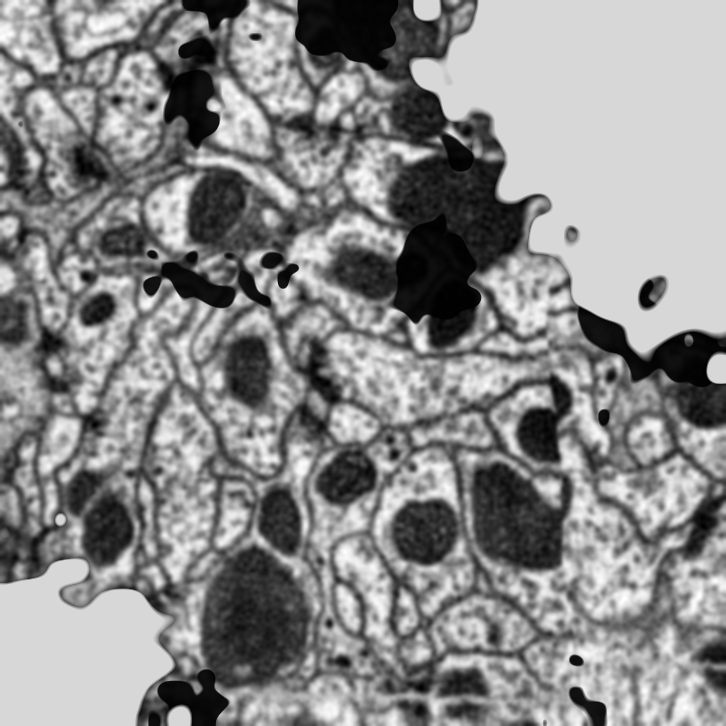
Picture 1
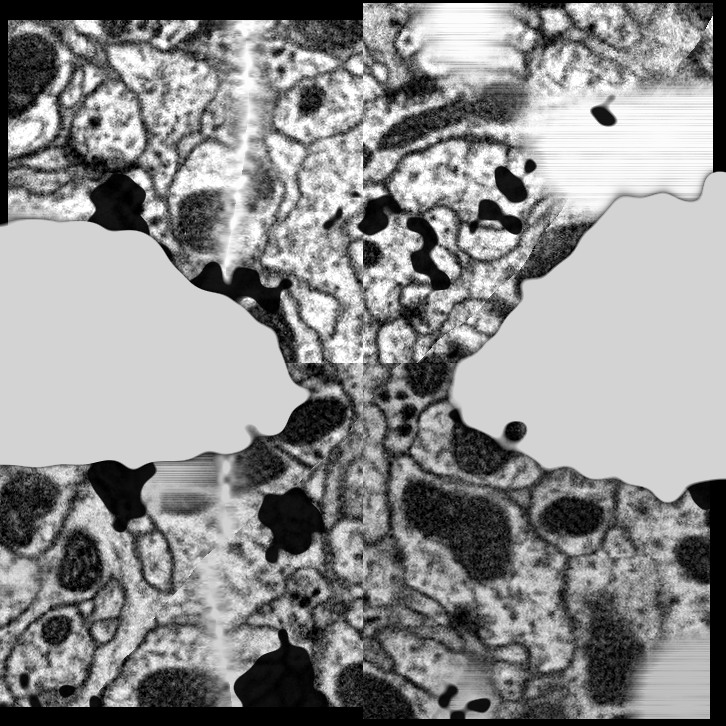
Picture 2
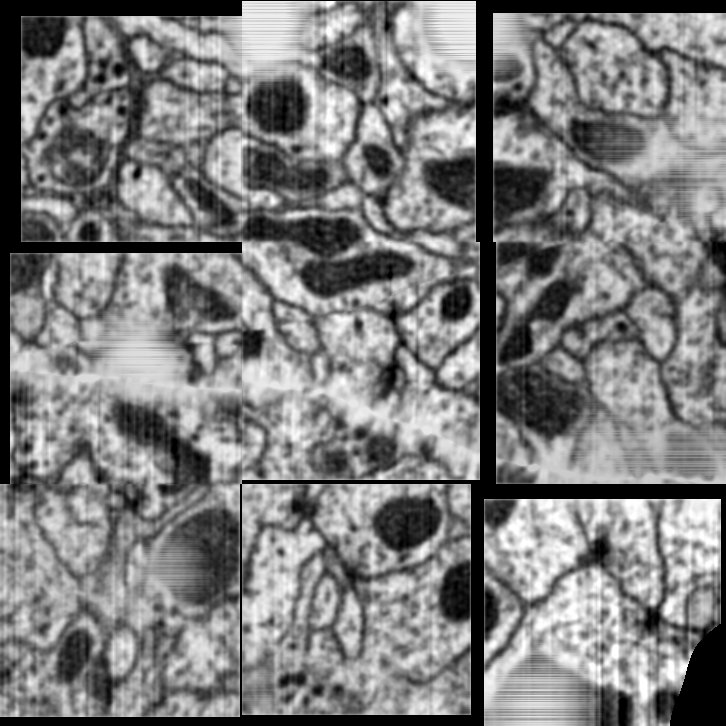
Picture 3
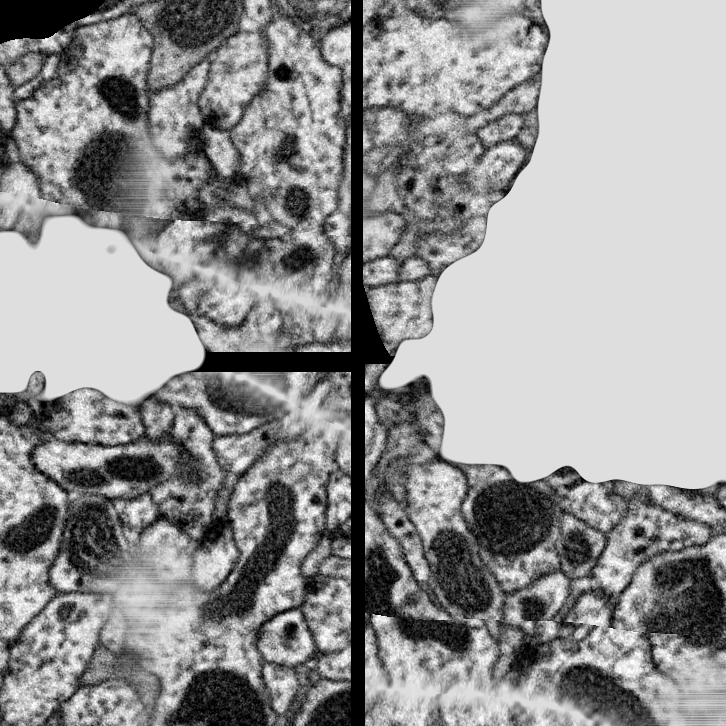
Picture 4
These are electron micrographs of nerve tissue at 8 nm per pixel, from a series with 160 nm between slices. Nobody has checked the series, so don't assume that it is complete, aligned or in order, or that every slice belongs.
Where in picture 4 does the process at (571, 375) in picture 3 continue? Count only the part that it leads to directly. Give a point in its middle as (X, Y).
(139, 513)

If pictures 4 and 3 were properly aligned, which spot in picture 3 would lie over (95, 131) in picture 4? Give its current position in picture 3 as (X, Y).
(82, 409)

